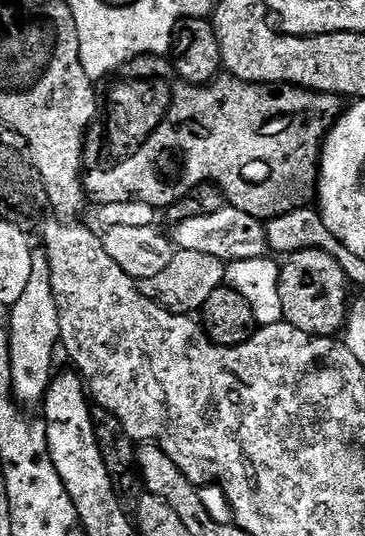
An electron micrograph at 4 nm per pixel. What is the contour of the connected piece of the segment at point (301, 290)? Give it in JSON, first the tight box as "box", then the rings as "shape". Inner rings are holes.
{"box":[279,249,349,337],"shape":[[[316,249],[288,253],[279,270],[279,291],[283,320],[288,325],[297,327],[314,337],[335,337],[338,334],[338,329],[340,332],[347,320],[349,312],[347,289],[349,290],[349,282],[345,271],[341,271],[341,267],[337,264],[337,259],[333,259],[333,255],[327,255],[325,251],[317,251]]]}

